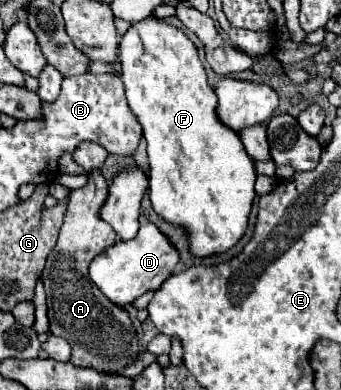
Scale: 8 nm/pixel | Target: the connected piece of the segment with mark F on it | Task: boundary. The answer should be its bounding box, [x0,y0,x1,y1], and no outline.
[120,16,256,258]

